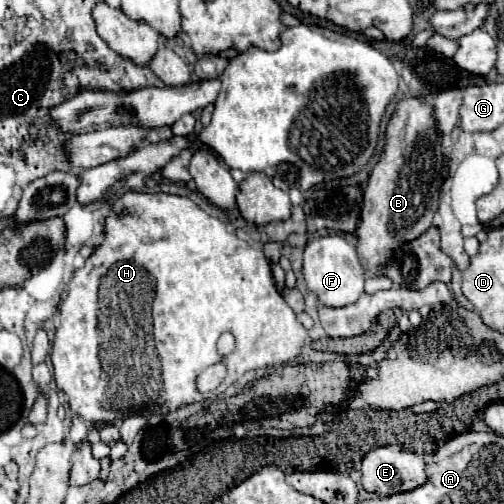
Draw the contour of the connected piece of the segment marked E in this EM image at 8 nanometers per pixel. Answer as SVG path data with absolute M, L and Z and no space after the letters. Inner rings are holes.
M393 445L389 447L379 447L369 451L363 457L363 489L371 491L371 493L379 493L379 495L393 495L393 493L405 493L405 491L413 491L417 487L421 487L427 481L427 473L425 473L427 461L423 455L415 455L411 451L401 451Z

